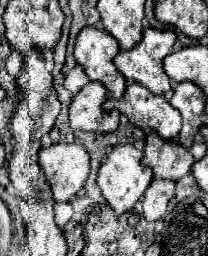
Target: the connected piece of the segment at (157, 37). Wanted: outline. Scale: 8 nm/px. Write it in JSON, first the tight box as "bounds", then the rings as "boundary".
{"bounds":[114,28,174,94],"boundary":[[[146,28],[142,40],[132,50],[118,52],[114,64],[126,80],[140,82],[154,94],[166,94],[172,90],[172,84],[162,68],[162,60],[174,52],[174,44],[174,30]]]}

